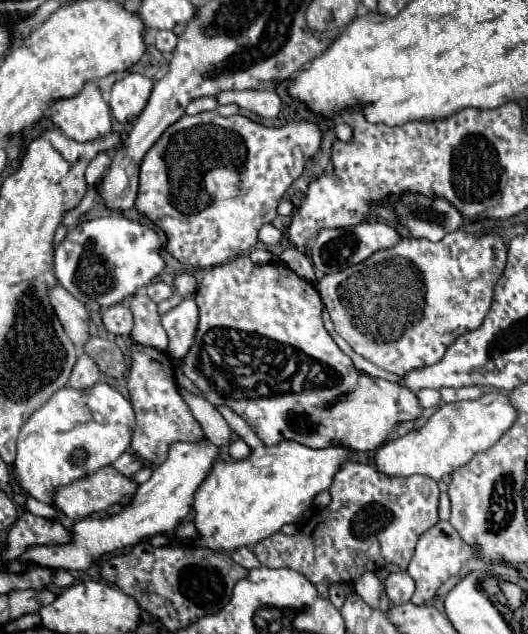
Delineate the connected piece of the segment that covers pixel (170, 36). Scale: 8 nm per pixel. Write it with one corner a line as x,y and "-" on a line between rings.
172,30
156,32
156,48
160,52
172,52
176,46
176,34

